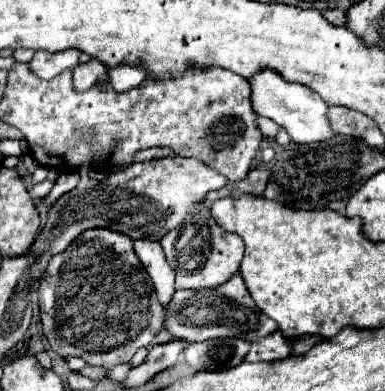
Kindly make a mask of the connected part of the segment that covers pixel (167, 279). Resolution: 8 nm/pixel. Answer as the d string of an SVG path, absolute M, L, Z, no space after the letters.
M136 240L134 250L136 250L136 256L140 258L140 262L144 264L146 272L150 274L150 278L154 282L156 296L158 296L162 308L166 308L170 304L176 288L174 288L174 272L166 262L166 256L164 256L160 242Z

